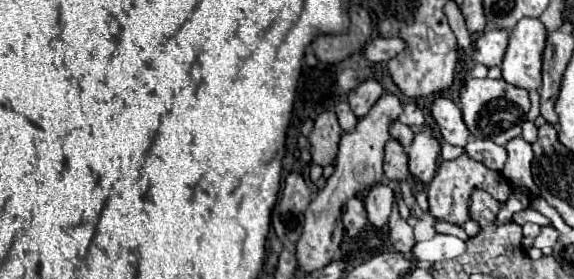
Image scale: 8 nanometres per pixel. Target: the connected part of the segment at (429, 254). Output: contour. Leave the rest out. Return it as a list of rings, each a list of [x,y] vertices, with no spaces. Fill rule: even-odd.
[[[436,234],[432,240],[418,242],[414,246],[414,258],[416,260],[430,260],[430,262],[450,260],[450,258],[460,256],[462,252],[466,252],[466,244],[460,238],[446,236],[446,234]]]

